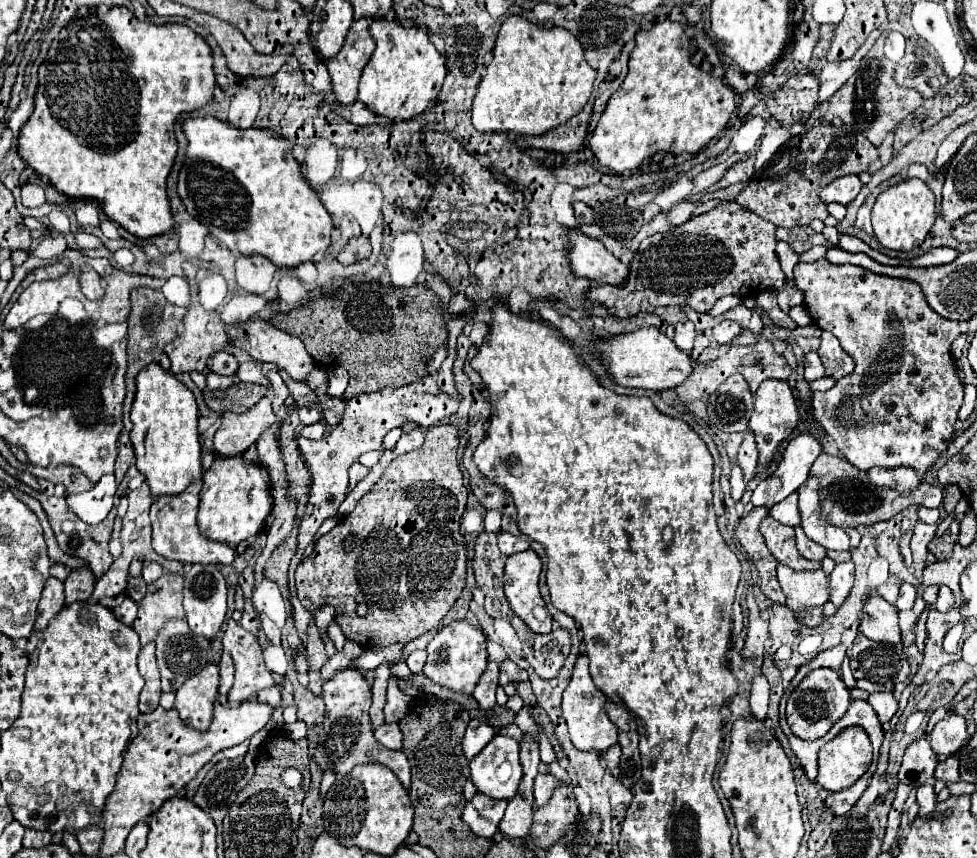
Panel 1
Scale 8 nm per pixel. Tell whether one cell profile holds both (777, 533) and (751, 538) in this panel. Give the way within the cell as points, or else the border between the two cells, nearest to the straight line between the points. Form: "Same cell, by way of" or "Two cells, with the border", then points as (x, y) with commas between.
Two cells, with the border (769, 514), (762, 521), (760, 531), (766, 540), (770, 553), (772, 553), (779, 564)

